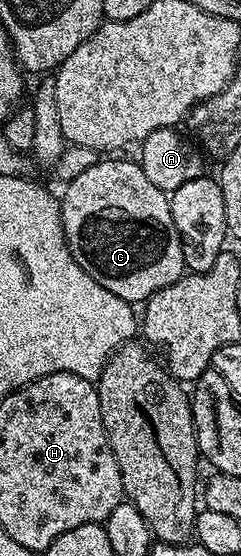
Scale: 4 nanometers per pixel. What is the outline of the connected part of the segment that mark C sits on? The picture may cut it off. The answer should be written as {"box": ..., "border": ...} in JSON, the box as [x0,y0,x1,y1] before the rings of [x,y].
{"box":[60,156,186,304],"border":[[[106,156],[103,162],[96,160],[65,183],[66,191],[60,194],[62,227],[76,264],[80,264],[96,284],[104,284],[104,288],[120,296],[120,300],[142,304],[160,288],[168,288],[180,280],[186,270],[186,261],[172,220],[168,194],[148,180],[137,161],[129,162],[122,157],[126,156]]]}

